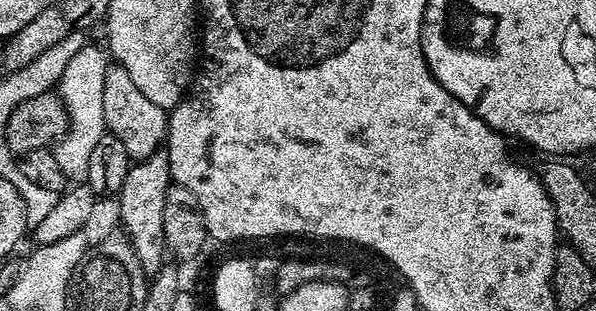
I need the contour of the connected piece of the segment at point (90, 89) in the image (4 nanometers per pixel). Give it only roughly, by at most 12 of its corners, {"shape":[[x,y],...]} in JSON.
{"shape":[[92,43],[57,84],[67,133],[57,167],[86,182],[89,154],[103,137],[109,57]]}

